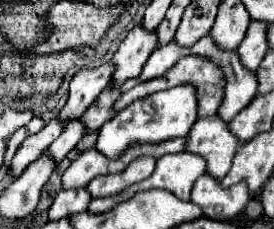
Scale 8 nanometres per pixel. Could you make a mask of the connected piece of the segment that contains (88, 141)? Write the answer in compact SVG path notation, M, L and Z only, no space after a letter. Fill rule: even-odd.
M88 132L82 140L80 140L80 144L76 144L76 148L68 154L68 158L76 158L78 154L82 154L84 150L88 150L88 148L94 148L94 144L96 144L96 138L98 138L98 132Z

